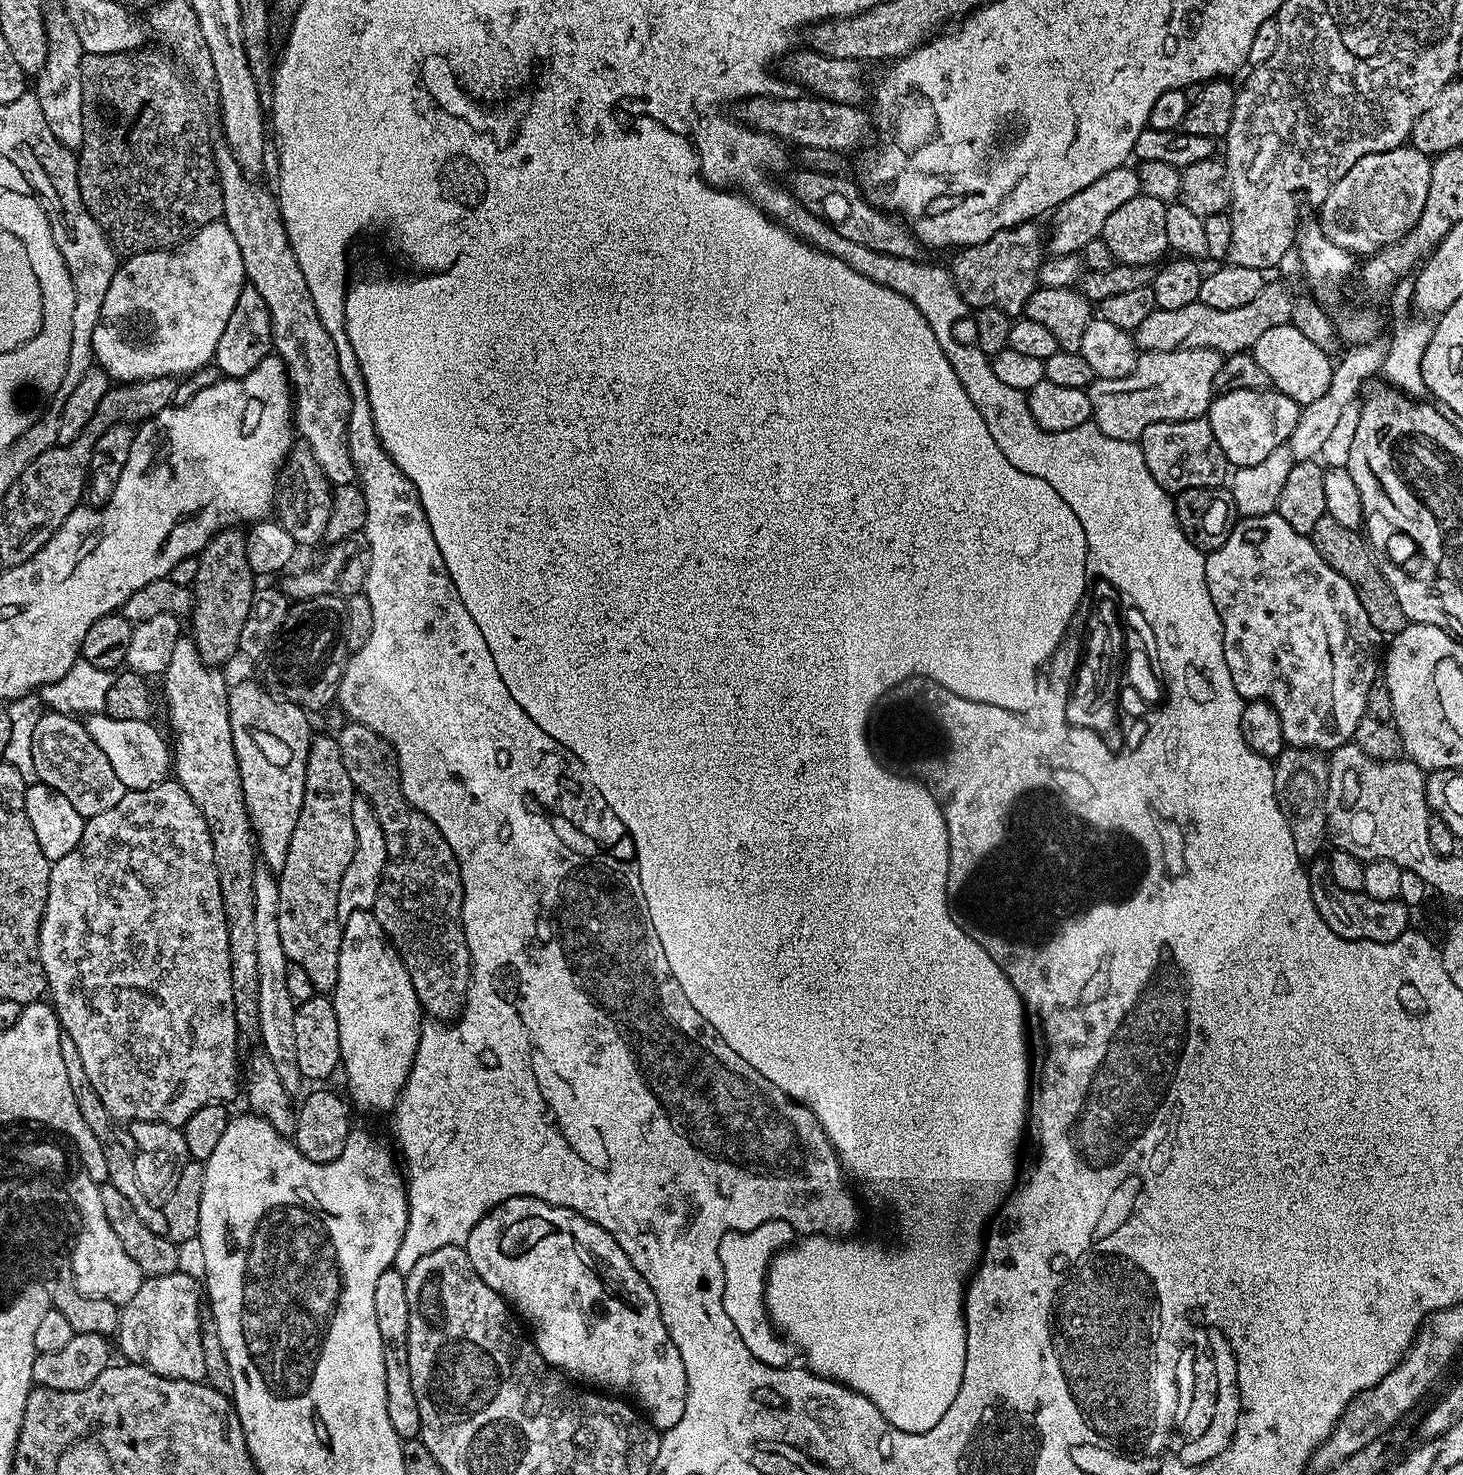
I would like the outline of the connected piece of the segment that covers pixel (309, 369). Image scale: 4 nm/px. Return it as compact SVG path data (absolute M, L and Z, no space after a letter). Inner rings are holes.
M217 147L214 155L216 174L224 191L223 223L234 234L238 250L242 250L247 283L262 294L262 300L270 310L272 347L275 355L283 360L294 389L295 431L299 439L314 450L314 458L318 458L329 485L353 483L358 476L352 451L348 448L348 416L352 413L353 395L340 369L340 355L332 335L318 318L314 298L310 298L310 286L306 286L302 266L298 266L298 258L294 258L277 197L248 181L251 179L229 147Z

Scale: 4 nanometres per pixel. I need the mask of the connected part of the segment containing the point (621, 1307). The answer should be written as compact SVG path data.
M515 1196L506 1202L495 1204L478 1221L474 1230L470 1230L466 1247L474 1270L478 1270L478 1278L482 1278L482 1282L486 1282L486 1286L490 1286L490 1290L494 1290L502 1299L508 1301L514 1309L515 1315L526 1325L532 1343L536 1345L536 1349L540 1351L542 1358L550 1367L559 1368L565 1376L573 1381L583 1382L585 1385L631 1398L646 1413L648 1423L654 1425L658 1430L672 1428L681 1420L682 1414L686 1414L686 1394L688 1393L686 1366L682 1362L682 1354L678 1354L678 1346L674 1346L674 1342L662 1322L658 1298L654 1298L654 1290L650 1290L650 1286L644 1281L644 1276L638 1274L638 1270L632 1265L630 1258L622 1250L622 1246L618 1246L616 1239L602 1226L590 1222L582 1214L569 1208L553 1208L551 1204L529 1196Z

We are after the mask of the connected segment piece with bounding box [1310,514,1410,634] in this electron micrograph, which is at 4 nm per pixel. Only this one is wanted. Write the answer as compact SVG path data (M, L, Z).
M1326 514L1318 518L1310 539L1314 550L1322 554L1324 561L1338 574L1342 574L1342 578L1346 578L1350 586L1354 586L1358 594L1358 602L1362 602L1362 610L1366 610L1366 618L1370 618L1373 629L1377 633L1395 634L1410 623L1406 614L1402 614L1402 606L1398 606L1398 598L1394 590L1390 590L1386 578L1377 568L1365 537L1357 529L1342 526L1342 522L1334 522L1334 518Z

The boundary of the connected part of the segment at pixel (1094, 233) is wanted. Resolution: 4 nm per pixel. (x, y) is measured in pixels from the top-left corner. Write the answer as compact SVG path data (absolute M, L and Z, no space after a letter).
M1135 167L1115 168L1110 170L1110 174L1102 174L1098 182L1090 182L1086 190L1078 190L1078 194L1066 198L1066 202L1059 204L1051 213L1052 229L1046 232L1047 251L1054 256L1065 256L1071 252L1083 253L1086 242L1097 239L1103 233L1106 218L1110 218L1110 214L1114 214L1118 206L1139 195L1140 179Z

